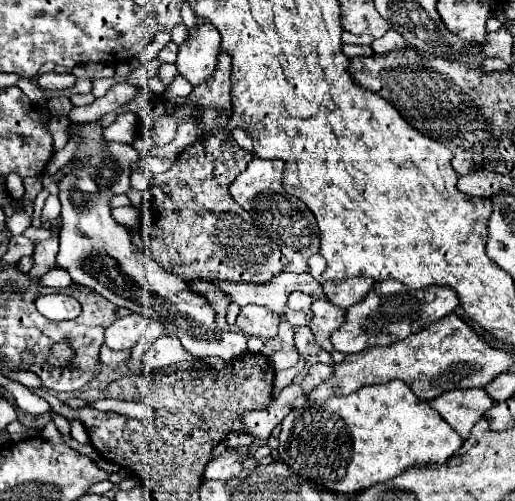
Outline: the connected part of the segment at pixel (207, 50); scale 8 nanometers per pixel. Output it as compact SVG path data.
M196 19L196 31L188 33L186 41L180 45L176 67L192 83L198 85L216 69L216 59L220 53L220 33L212 23Z

